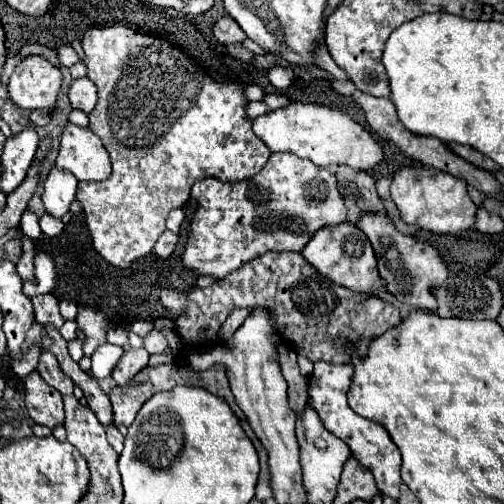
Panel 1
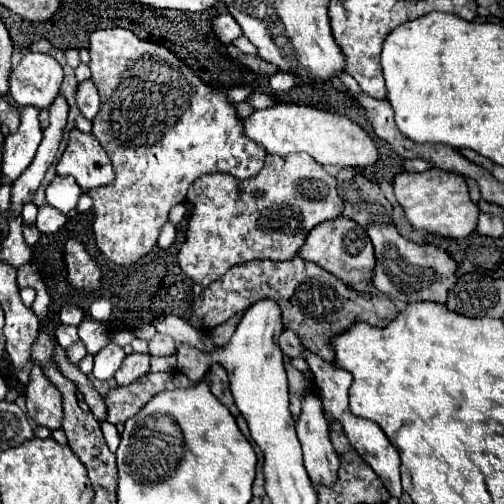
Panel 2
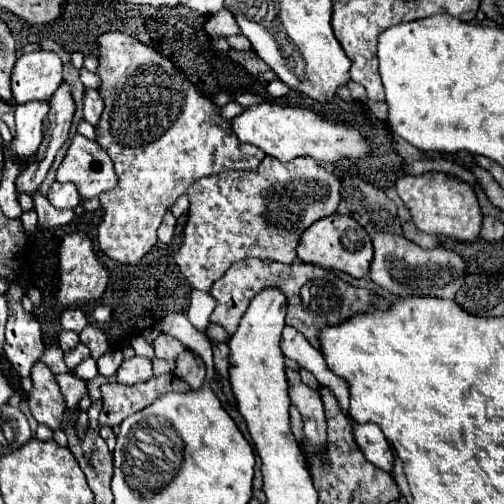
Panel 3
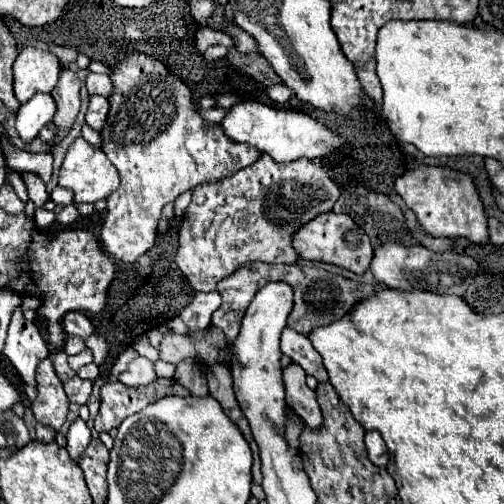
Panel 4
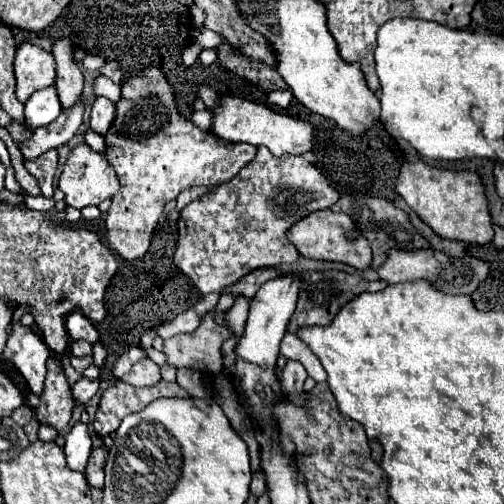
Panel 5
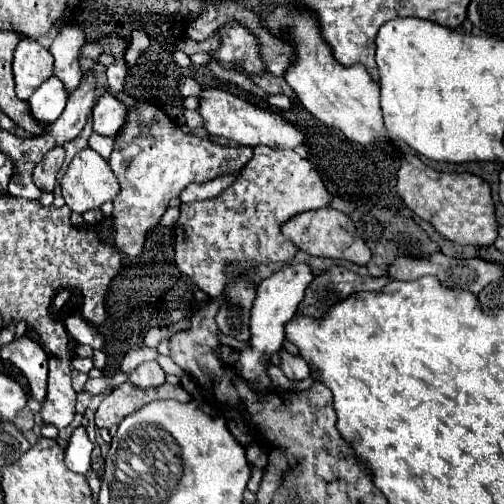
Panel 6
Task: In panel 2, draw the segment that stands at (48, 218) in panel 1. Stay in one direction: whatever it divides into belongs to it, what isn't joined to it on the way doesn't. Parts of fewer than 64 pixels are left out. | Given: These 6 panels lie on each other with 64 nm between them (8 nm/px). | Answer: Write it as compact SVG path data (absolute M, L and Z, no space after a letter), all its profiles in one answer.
M44 204L42 208L38 208L38 218L36 218L36 228L42 232L42 234L52 234L52 232L58 232L64 224L68 222L68 216L58 212L56 208Z

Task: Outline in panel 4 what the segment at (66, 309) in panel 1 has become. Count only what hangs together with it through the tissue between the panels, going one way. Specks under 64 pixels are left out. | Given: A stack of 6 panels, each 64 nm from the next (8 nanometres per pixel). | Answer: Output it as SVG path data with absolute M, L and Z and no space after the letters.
M68 312L62 318L62 328L66 330L68 336L80 336L80 338L88 338L96 332L90 318L82 312Z

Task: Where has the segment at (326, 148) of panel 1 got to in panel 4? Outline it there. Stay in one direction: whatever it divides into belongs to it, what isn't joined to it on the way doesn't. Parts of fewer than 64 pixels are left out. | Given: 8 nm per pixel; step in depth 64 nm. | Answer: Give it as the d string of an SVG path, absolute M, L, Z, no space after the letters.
M238 102L232 108L228 108L224 120L220 122L224 128L224 134L236 142L252 144L258 150L270 154L276 162L292 162L296 158L320 158L330 154L332 150L342 146L342 140L330 132L326 126L316 122L314 118L292 112L292 110L278 110L270 108L260 102Z

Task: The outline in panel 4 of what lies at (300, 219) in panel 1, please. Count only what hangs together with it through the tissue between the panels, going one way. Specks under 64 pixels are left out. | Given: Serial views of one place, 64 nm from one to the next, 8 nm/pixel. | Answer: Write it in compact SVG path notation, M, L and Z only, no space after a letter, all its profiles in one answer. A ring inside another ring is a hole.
M266 152L248 168L192 190L192 202L180 226L176 264L198 292L216 290L218 282L252 262L296 264L292 232L322 212L330 212L340 190L312 160L276 162ZM234 236L234 238L228 238Z

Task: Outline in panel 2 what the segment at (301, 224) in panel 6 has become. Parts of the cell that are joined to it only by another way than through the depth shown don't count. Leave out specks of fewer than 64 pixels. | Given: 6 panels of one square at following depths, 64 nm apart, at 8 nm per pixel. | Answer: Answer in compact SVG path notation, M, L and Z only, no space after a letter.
M344 216L326 220L326 222L318 224L316 228L312 228L312 232L306 236L306 242L300 248L298 256L332 272L338 280L344 280L344 284L372 280L372 268L374 268L372 242L354 220L348 220Z

